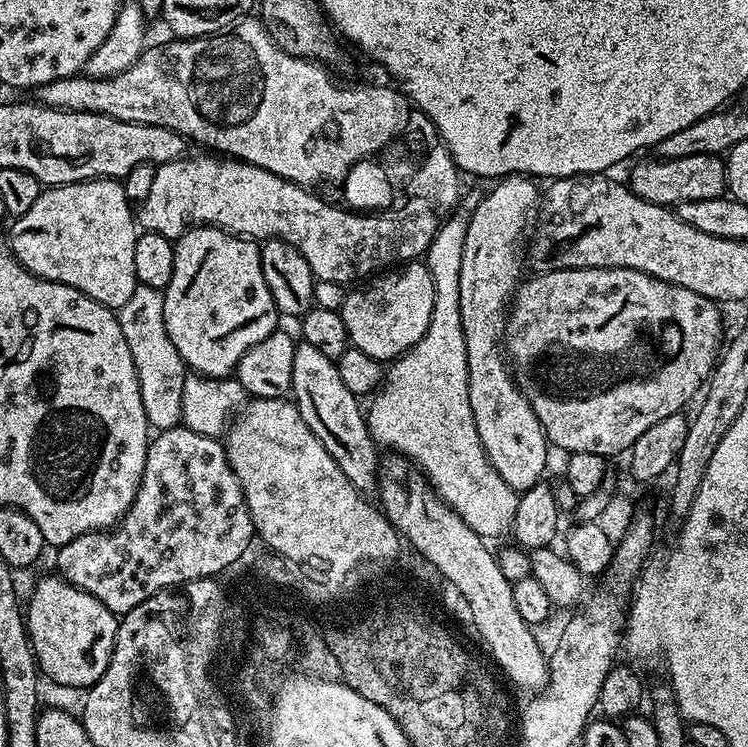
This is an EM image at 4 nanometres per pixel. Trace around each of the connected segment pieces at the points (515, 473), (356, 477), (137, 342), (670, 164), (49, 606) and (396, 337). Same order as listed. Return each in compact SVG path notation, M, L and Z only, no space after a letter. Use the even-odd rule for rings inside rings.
M505 176L493 184L496 185L481 198L480 205L477 203L473 207L468 223L466 246L462 250L462 274L458 278L458 302L462 334L466 338L468 389L474 426L478 426L478 438L494 470L502 474L506 486L519 494L541 483L543 476L540 475L548 464L550 441L530 402L526 402L516 384L502 341L506 309L525 275L524 243L540 215L542 192L536 189L537 181L526 176Z
M300 342L294 350L294 374L290 389L291 399L302 414L302 422L310 426L314 438L326 446L330 458L338 462L342 474L359 492L368 494L378 484L377 445L368 430L368 421L362 411L361 401L353 392L346 390L336 369L336 361L326 358L322 350Z
M137 284L134 294L124 307L118 310L122 334L126 337L126 344L130 347L131 357L134 358L136 373L139 376L139 390L142 394L143 410L146 412L149 427L155 431L175 428L181 423L182 387L188 370L184 360L170 342L165 328L164 295L154 287Z
M690 154L677 160L655 159L637 159L632 173L626 177L626 183L632 189L632 193L646 202L675 206L682 200L715 200L725 195L726 164L719 155Z
M59 574L51 575L42 577L37 582L32 597L26 600L28 637L32 643L32 653L36 655L36 666L47 679L49 676L54 683L61 684L64 688L87 690L98 682L98 678L102 678L110 662L116 641L118 616L102 606L102 602L98 602L94 594L86 594L82 589L66 582Z
M419 260L406 262L374 279L363 289L351 289L339 313L351 347L375 360L391 362L416 345L429 328L434 308L433 278L427 263Z

